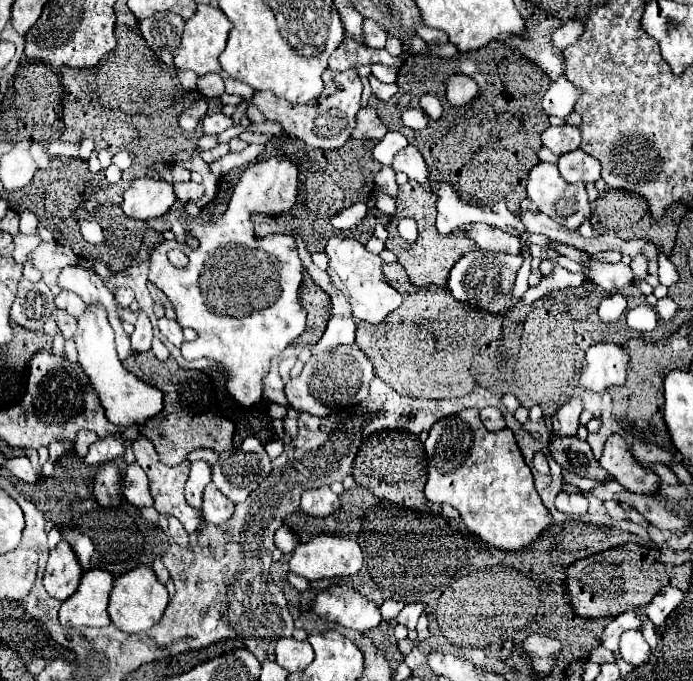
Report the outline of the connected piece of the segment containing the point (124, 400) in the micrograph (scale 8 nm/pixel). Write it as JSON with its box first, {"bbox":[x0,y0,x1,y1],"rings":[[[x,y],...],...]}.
{"bbox":[74,303,162,427],"rings":[[[100,303],[86,305],[86,311],[78,317],[78,329],[74,341],[78,347],[78,361],[84,367],[90,381],[94,383],[94,389],[98,391],[98,397],[102,401],[102,407],[110,423],[120,427],[130,427],[130,425],[140,427],[156,413],[162,411],[162,391],[140,381],[136,375],[126,371],[124,365],[120,363],[114,345],[114,331],[108,323],[106,309]]]}

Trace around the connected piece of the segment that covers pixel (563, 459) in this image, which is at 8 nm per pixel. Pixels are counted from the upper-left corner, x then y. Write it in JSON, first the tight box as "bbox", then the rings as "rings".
{"bbox":[548,431,610,481],"rings":[[[550,431],[548,447],[554,461],[562,465],[566,471],[596,481],[610,481],[608,473],[602,467],[598,467],[590,451],[590,445],[578,439],[576,435],[560,435],[556,431]]]}

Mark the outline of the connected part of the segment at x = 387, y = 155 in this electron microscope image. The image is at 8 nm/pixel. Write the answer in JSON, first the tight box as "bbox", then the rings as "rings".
{"bbox":[374,131,408,165],"rings":[[[388,131],[386,137],[376,143],[376,147],[374,147],[374,159],[380,165],[390,165],[392,159],[394,159],[394,155],[402,147],[406,147],[406,145],[408,145],[408,141],[406,141],[406,137],[400,131]]]}

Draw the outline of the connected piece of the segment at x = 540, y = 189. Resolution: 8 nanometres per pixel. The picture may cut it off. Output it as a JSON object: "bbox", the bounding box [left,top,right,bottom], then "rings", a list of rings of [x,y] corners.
{"bbox":[528,163,590,229],"rings":[[[538,163],[530,175],[528,175],[528,197],[536,203],[536,207],[550,215],[556,223],[568,227],[568,229],[578,229],[588,217],[590,217],[590,203],[588,203],[588,193],[584,183],[566,183],[558,167],[552,163]]]}

